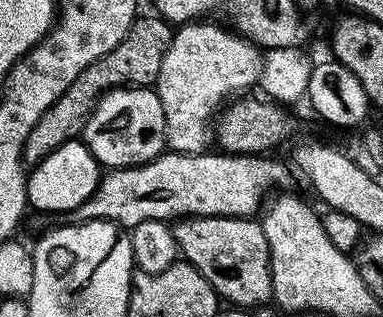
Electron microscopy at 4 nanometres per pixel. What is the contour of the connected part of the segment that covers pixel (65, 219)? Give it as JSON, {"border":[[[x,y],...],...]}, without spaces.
{"border":[[[166,151],[145,165],[129,169],[109,169],[95,187],[95,191],[70,213],[60,214],[62,225],[82,225],[84,221],[112,221],[122,227],[132,227],[144,221],[172,222],[183,217],[247,217],[262,208],[268,189],[280,190],[289,181],[290,166],[272,161],[269,155],[226,155],[224,152],[174,153]]]}

